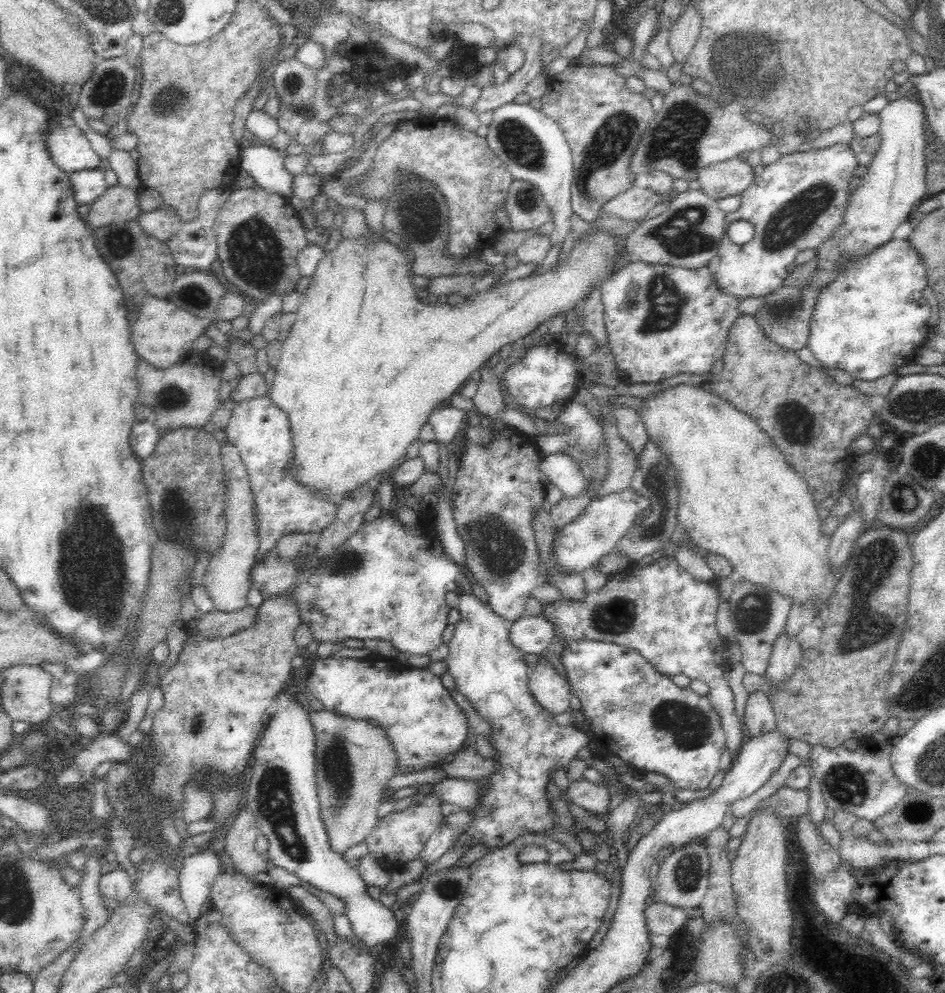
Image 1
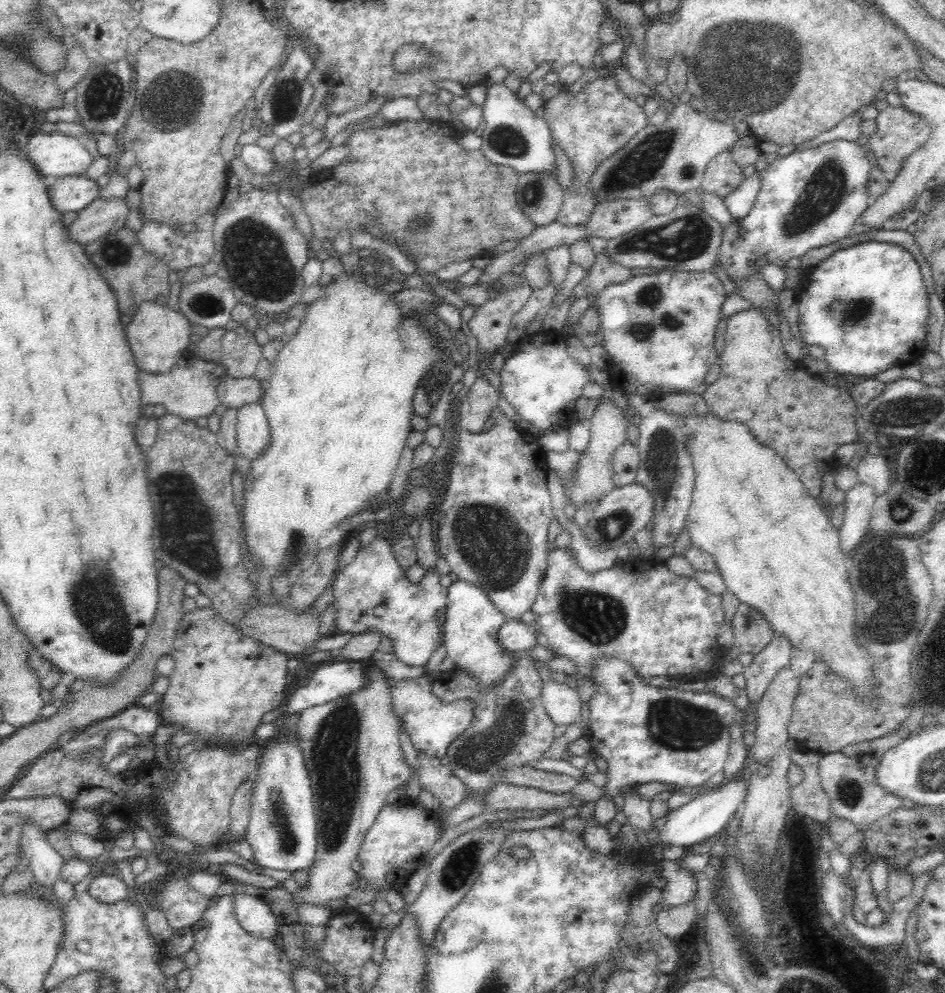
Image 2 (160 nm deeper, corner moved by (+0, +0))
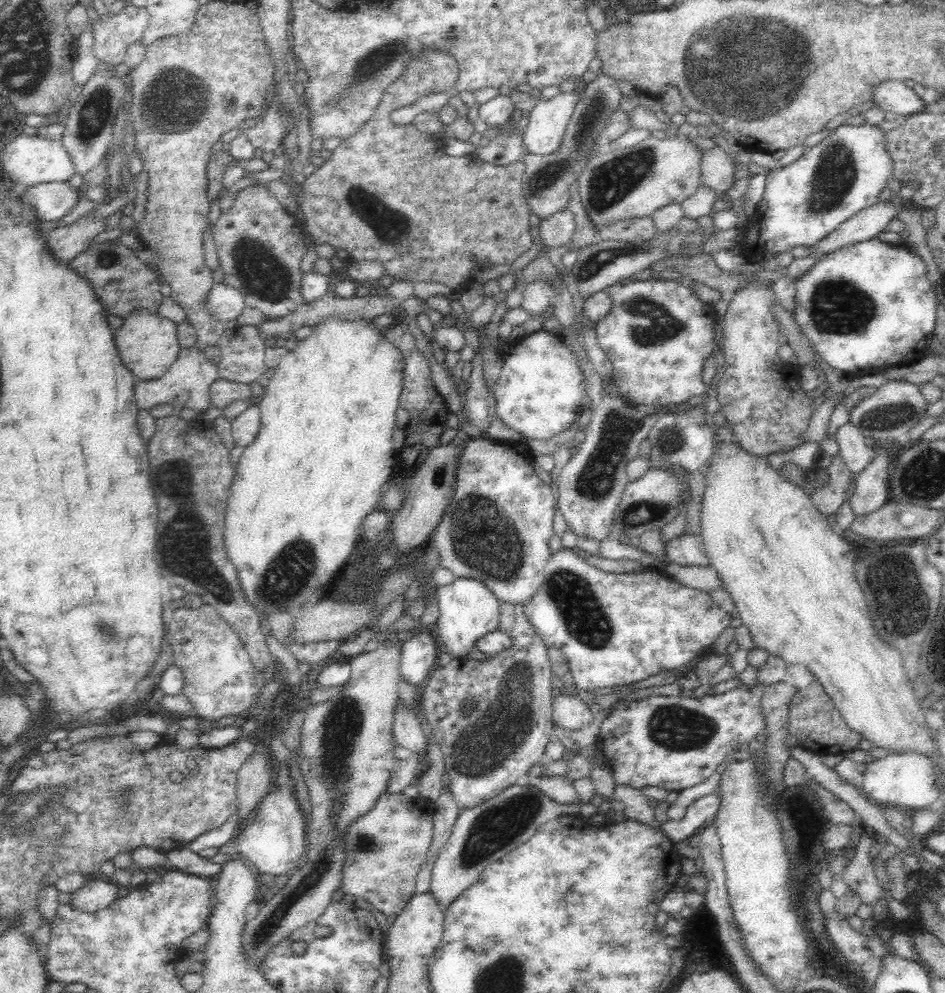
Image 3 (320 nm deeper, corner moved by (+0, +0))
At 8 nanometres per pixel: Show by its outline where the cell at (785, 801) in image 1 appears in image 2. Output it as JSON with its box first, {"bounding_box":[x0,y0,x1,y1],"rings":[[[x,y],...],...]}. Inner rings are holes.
{"bounding_box":[791,744,835,823],"rings":[[[792,744],[791,759],[802,767],[802,782],[791,789],[791,806],[796,812],[812,818],[814,821],[826,823],[835,817],[831,813],[830,798],[821,783],[819,776],[819,760],[821,755],[800,749]]]}

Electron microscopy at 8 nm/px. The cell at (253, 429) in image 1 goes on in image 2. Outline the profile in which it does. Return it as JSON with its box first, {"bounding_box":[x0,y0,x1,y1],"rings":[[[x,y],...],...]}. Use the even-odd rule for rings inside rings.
{"bounding_box":[236,403,270,461],"rings":[[[250,403],[237,410],[236,442],[239,452],[251,461],[269,446],[270,427],[262,405]]]}

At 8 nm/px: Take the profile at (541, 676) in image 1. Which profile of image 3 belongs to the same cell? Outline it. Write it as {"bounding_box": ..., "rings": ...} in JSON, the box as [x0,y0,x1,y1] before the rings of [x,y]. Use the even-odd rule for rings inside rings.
{"bounding_box":[553,695,594,730],"rings":[[[560,695],[553,699],[553,720],[564,730],[586,730],[594,717],[590,707],[579,696]]]}

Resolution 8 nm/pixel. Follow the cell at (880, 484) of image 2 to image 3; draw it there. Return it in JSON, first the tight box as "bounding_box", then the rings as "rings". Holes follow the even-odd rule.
{"bounding_box":[834,422,877,473],"rings":[[[850,422],[838,427],[834,438],[838,441],[839,456],[850,473],[860,473],[877,456],[876,450],[868,445],[860,429]]]}

